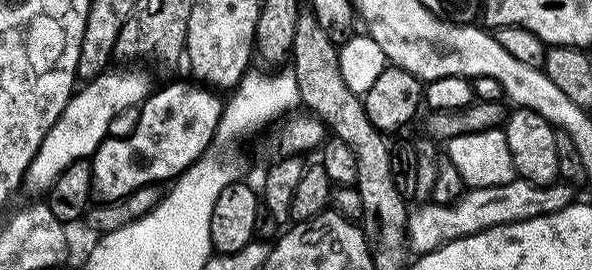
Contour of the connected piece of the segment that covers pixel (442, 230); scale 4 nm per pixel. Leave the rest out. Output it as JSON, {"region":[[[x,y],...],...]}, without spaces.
{"region":[[[515,178],[504,185],[470,187],[461,199],[448,205],[436,202],[423,203],[410,211],[406,235],[414,253],[425,253],[457,239],[468,237],[477,231],[492,229],[496,225],[508,225],[516,221],[528,221],[532,217],[544,217],[556,213],[575,202],[575,188],[565,181],[549,183],[547,187],[532,185],[532,181]]]}

